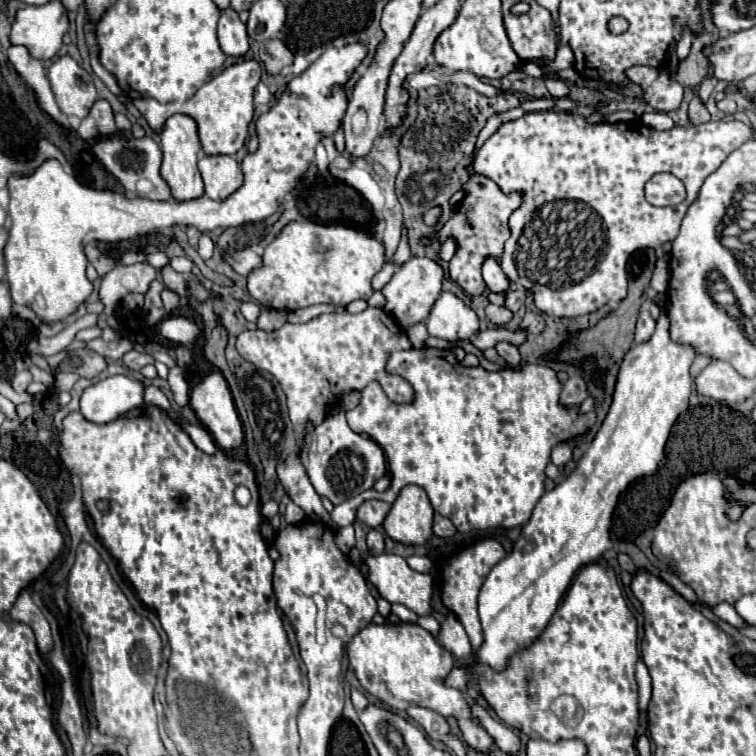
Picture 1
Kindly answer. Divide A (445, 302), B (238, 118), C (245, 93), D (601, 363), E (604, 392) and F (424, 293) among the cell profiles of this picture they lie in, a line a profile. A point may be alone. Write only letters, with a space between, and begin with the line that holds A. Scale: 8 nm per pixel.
A
B C
D E
F

